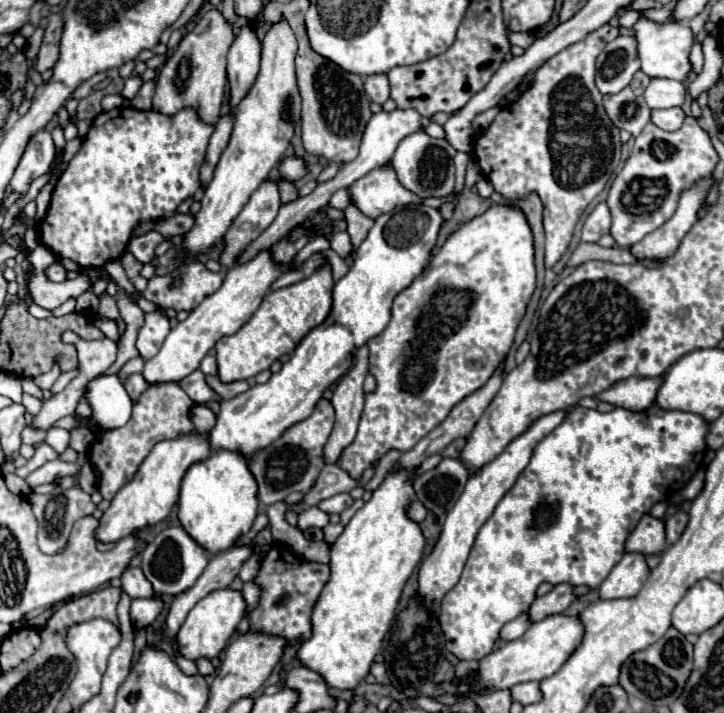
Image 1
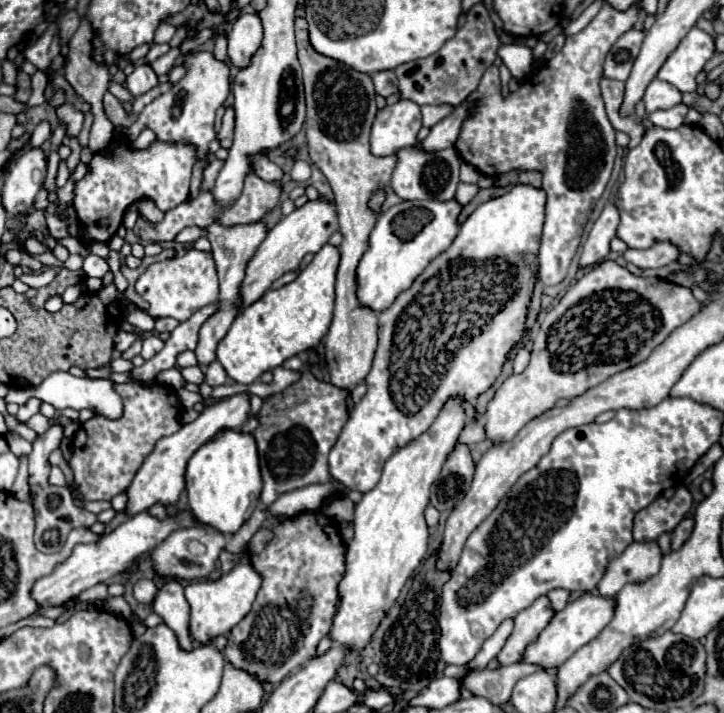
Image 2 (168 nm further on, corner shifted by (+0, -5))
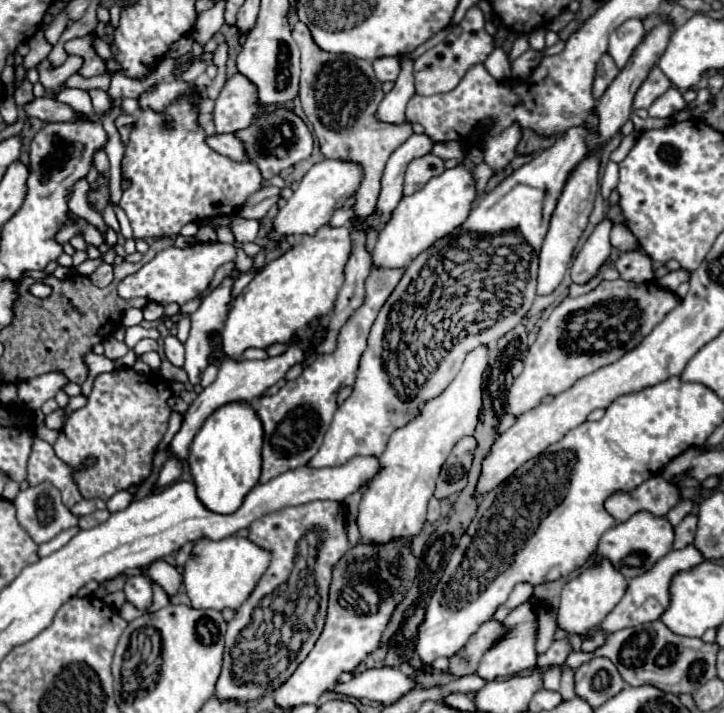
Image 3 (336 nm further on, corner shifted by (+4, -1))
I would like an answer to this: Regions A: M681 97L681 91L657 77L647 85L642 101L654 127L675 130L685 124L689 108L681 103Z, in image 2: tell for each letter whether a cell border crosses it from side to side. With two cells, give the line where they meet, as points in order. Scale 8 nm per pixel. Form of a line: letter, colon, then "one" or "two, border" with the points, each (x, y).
A: two, border (680, 103), (668, 109), (656, 109), (648, 115)

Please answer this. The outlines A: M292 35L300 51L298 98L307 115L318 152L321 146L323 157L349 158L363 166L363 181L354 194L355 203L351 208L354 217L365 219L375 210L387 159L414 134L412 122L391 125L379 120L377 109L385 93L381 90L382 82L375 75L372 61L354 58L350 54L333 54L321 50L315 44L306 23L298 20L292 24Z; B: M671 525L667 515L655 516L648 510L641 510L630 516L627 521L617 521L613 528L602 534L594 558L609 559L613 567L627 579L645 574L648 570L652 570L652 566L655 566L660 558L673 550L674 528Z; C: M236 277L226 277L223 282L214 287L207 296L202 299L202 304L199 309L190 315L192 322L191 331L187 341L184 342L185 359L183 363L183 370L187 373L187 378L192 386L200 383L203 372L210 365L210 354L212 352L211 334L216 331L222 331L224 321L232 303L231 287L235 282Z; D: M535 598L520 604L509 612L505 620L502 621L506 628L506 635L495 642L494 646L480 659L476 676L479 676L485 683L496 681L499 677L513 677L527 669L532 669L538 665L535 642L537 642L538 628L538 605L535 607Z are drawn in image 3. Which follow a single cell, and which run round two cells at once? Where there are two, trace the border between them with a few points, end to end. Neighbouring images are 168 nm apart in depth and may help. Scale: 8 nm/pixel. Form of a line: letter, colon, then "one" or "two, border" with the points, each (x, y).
A: one
B: one
C: one
D: one

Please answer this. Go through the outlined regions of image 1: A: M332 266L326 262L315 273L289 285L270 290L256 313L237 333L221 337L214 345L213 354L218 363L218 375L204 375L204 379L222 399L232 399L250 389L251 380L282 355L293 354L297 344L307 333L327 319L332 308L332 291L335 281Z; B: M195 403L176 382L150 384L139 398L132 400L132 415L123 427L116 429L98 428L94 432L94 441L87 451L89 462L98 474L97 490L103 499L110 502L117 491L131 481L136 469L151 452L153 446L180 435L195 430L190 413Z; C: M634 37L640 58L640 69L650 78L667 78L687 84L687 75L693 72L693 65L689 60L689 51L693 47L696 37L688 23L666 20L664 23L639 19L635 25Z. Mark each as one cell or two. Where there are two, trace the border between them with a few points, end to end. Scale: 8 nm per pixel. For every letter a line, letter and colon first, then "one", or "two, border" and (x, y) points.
A: two, border (217, 376), (225, 382), (239, 379), (250, 381)
B: one
C: one

